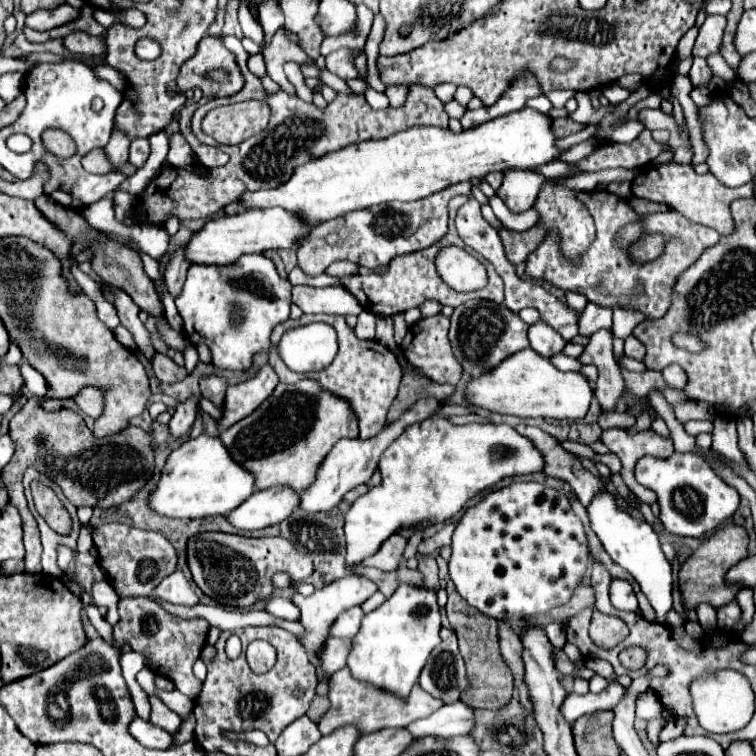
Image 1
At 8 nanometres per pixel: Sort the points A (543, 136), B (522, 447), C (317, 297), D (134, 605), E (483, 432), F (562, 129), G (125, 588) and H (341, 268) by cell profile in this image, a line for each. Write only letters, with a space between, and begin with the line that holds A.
A
B E
C
D
F
G
H

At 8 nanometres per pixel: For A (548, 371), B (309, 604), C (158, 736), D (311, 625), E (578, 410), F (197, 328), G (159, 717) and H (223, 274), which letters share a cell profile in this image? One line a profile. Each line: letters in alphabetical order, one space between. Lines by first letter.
A E
B D
C
F H
G

